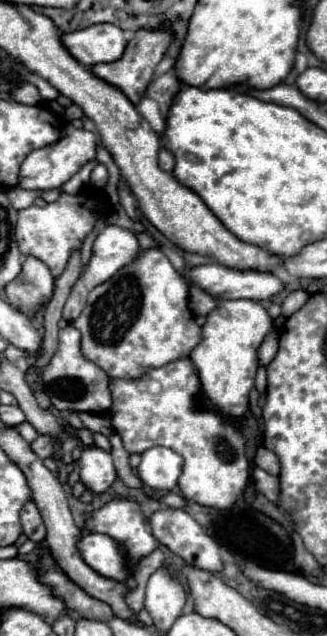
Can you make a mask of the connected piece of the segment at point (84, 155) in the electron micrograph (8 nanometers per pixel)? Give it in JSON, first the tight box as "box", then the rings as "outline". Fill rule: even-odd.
{"box":[19,126,97,190],"outline":[[[67,126],[61,134],[61,138],[55,144],[49,144],[45,148],[33,150],[25,162],[21,164],[21,178],[19,178],[19,188],[27,188],[27,190],[51,190],[51,188],[59,188],[61,184],[65,184],[73,174],[77,174],[77,170],[85,164],[95,160],[95,152],[97,152],[97,134],[89,132],[85,128],[77,130],[73,126]]]}

